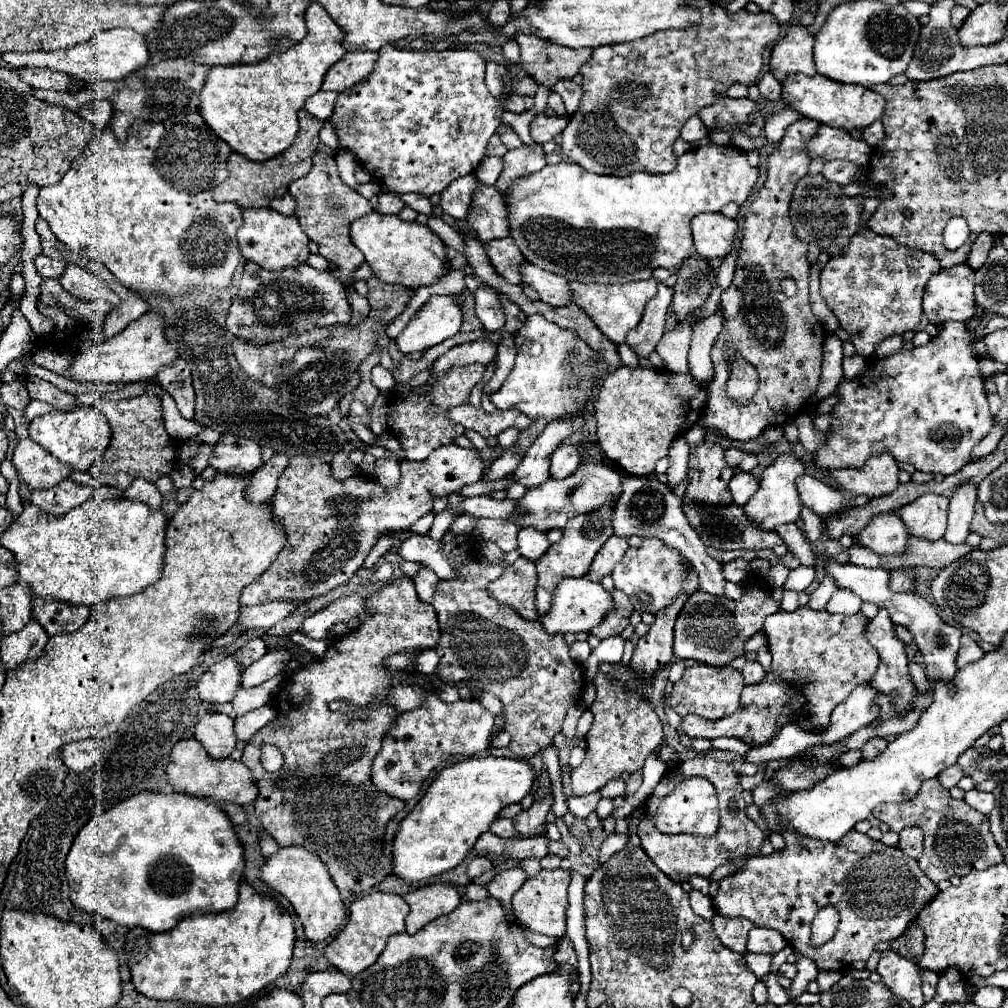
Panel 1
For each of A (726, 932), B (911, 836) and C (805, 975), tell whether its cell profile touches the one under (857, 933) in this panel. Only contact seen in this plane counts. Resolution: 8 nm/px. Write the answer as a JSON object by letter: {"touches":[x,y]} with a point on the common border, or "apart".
{"A":{"touches":[736,916]},"B":{"touches":[906,853]},"C":{"touches":[810,959]}}

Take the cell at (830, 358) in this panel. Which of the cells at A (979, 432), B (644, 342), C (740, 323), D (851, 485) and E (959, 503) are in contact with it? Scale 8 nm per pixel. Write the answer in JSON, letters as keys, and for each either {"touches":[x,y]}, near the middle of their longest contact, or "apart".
{"A":{"touches":[837,384]},"B":"apart","C":{"touches":[821,366]},"D":"apart","E":"apart"}

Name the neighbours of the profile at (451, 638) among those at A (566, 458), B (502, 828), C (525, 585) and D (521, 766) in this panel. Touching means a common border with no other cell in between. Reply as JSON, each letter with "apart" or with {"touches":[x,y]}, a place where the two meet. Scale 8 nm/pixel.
{"A":"apart","B":"apart","C":{"touches":[506,603]},"D":{"touches":[520,758]}}

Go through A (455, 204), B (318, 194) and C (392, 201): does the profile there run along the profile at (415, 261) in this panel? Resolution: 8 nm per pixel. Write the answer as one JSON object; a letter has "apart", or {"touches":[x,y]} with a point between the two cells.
{"A":"apart","B":{"touches":[352,240]},"C":{"touches":[385,214]}}

